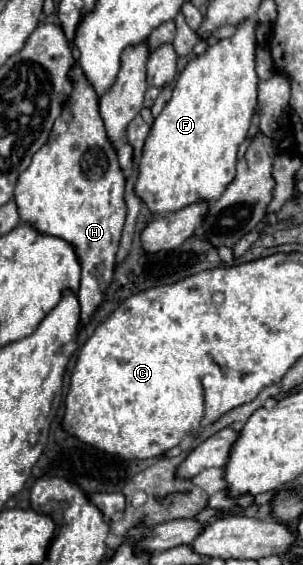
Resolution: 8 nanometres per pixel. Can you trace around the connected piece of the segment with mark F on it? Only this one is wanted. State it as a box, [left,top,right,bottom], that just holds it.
[137,21,257,213]

